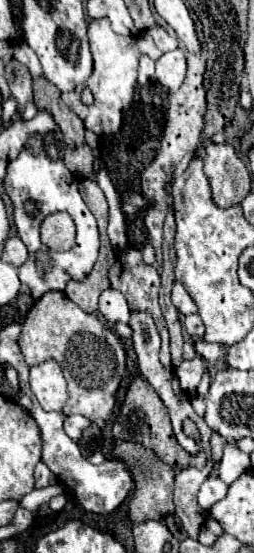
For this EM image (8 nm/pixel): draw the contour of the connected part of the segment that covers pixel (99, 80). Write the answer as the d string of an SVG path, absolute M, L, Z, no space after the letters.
M93 19L89 23L89 43L91 43L91 55L93 55L93 73L85 81L85 87L91 89L95 103L93 107L85 107L79 99L79 93L61 93L61 99L65 105L79 115L79 119L85 123L87 129L95 131L97 135L109 135L117 133L123 119L123 109L127 109L133 101L133 89L137 83L137 65L139 65L139 47L137 37L131 35L119 35L111 29L109 19Z

